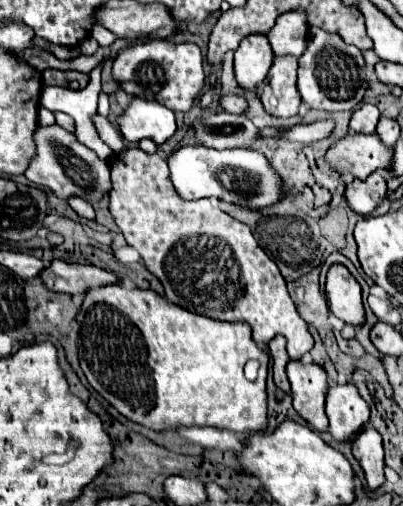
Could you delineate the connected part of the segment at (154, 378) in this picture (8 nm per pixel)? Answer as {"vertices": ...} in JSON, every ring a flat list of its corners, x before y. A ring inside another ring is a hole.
{"vertices":[[110,284,102,288,92,288,82,304,82,310,78,314,78,324,80,324,80,338,78,338,78,358,80,358,80,368,84,376,88,378,90,386,106,398,122,416,126,416,132,422,138,422,150,430,164,432,164,430,176,430,180,426,212,426,218,430,232,430,232,432,260,432,266,430,268,426,268,406,266,406,266,370,268,370,268,354,258,348,258,344,252,340,250,326,246,322,218,322,210,320,206,316,192,314,188,310,178,308,176,304,170,304,166,298,158,296,152,290,128,290,120,284],[248,360,258,360,260,362,260,376,256,382,248,382,244,376,244,366]]}

